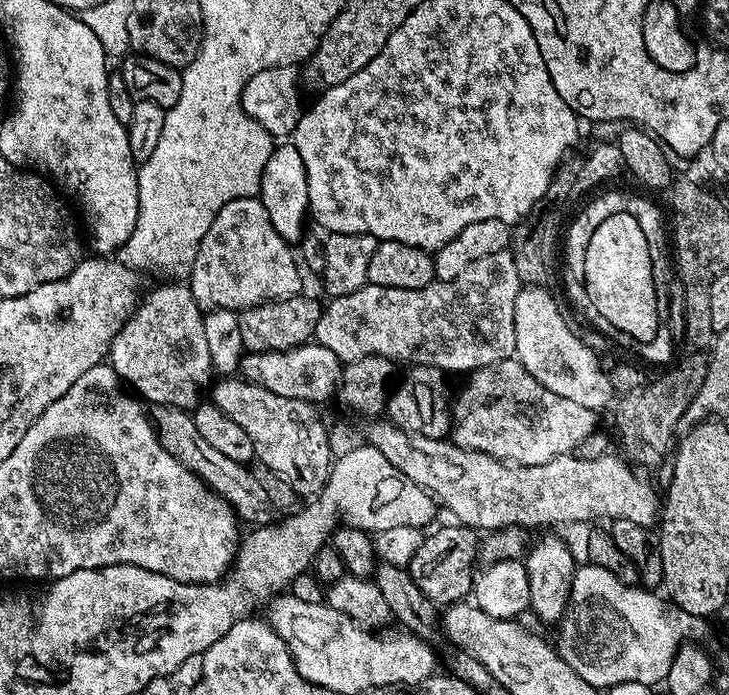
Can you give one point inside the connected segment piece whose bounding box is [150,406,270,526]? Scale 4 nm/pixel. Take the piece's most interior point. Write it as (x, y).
(234, 482)

